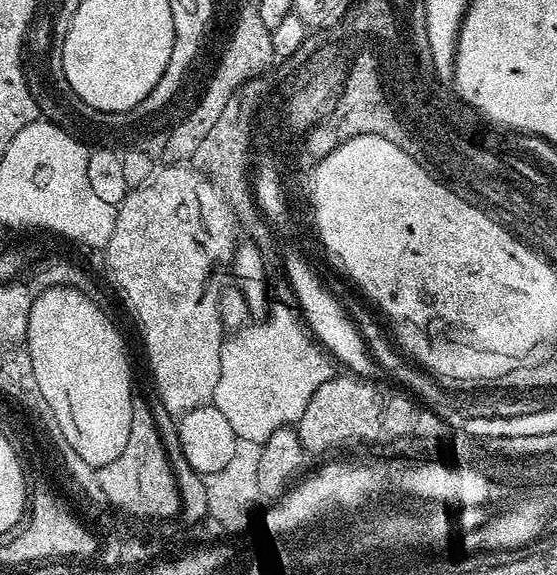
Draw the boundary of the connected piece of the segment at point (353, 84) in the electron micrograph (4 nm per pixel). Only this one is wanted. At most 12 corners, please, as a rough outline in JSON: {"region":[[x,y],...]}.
{"region":[[359,58],[335,106],[306,134],[316,161],[359,135],[409,139],[381,103],[382,72]]}

